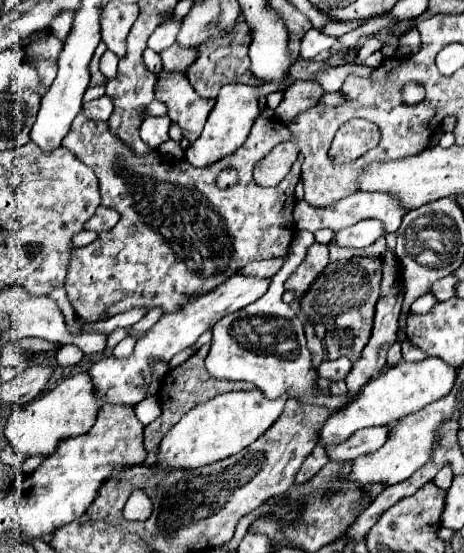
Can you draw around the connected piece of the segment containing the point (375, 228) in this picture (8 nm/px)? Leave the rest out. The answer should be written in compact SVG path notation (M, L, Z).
M362 220L350 228L336 232L334 242L338 246L348 246L348 248L366 248L374 244L374 240L378 240L380 236L384 236L380 220Z

